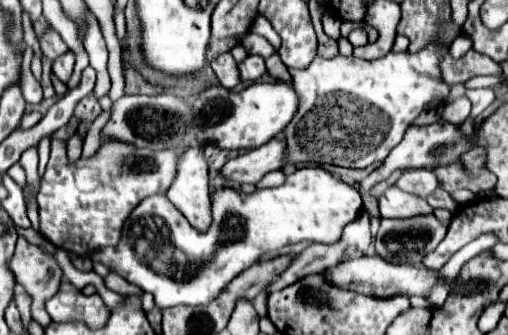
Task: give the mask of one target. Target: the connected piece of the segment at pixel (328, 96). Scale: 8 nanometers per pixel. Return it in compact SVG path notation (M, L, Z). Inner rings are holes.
M429 46L427 50L421 50L419 54L409 54L409 52L401 52L401 54L393 54L389 52L387 56L379 58L379 60L373 60L373 62L367 62L367 60L361 60L357 56L337 56L337 58L321 58L317 56L305 70L289 70L291 78L293 78L293 90L299 98L299 108L297 108L297 114L293 116L293 120L285 126L283 130L283 136L285 136L285 164L299 164L299 162L315 162L315 164L335 164L335 166L345 166L345 168L367 168L369 164L373 162L383 162L387 158L387 154L401 142L405 130L409 128L409 124L419 116L419 112L429 104L433 102L435 98L441 98L441 100L447 100L449 96L449 86L445 82L441 82L441 74L439 74L439 60L441 60L441 50L437 46Z

